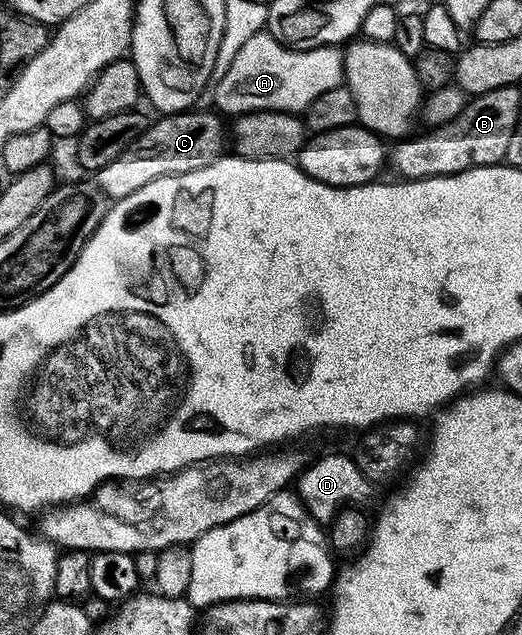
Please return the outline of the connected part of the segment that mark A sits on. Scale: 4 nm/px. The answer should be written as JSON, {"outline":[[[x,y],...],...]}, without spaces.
{"outline":[[[261,33],[242,45],[226,75],[214,87],[214,107],[217,112],[231,117],[246,115],[249,111],[303,113],[314,97],[343,83],[344,53],[339,46],[294,51],[291,47],[283,47],[273,35]]]}

